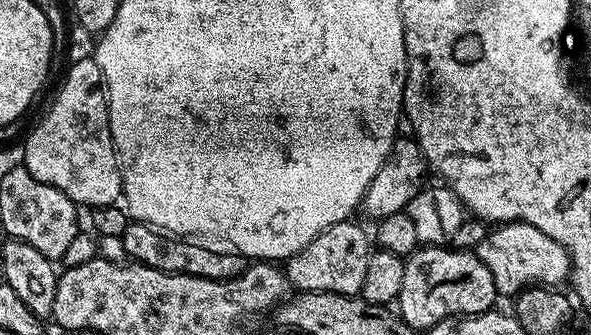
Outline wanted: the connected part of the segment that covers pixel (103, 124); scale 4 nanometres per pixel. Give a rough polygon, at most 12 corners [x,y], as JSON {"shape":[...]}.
{"shape":[[78,60],[24,167],[91,209],[122,194],[100,66]]}

